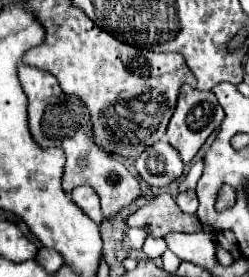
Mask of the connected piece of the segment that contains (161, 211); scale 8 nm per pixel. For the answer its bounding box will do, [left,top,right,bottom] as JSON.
[126,193,202,237]

